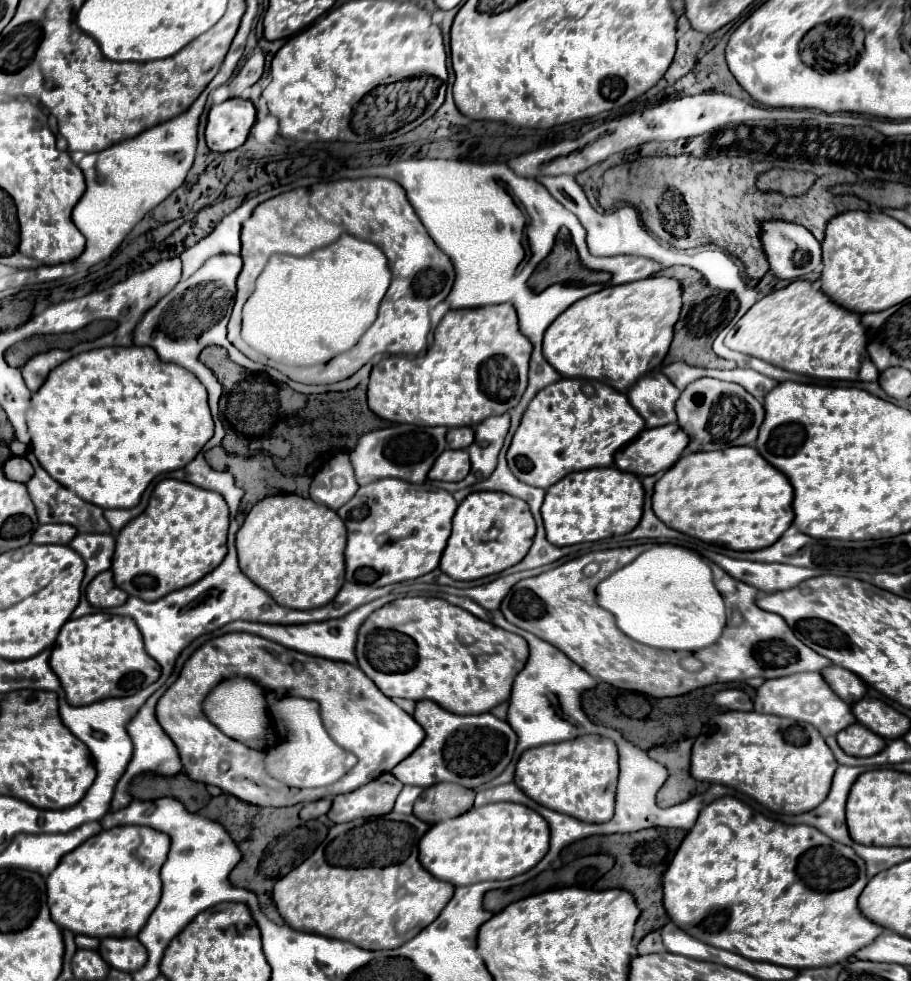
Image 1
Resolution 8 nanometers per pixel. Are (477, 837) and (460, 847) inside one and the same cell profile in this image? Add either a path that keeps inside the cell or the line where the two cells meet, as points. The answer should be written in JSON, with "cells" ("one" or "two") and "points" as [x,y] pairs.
{"cells":"one","points":[[466,838]]}

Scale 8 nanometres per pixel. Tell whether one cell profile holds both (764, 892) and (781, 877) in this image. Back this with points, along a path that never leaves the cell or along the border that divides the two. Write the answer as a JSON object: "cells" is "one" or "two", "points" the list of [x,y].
{"cells":"one","points":[[777,886]]}

